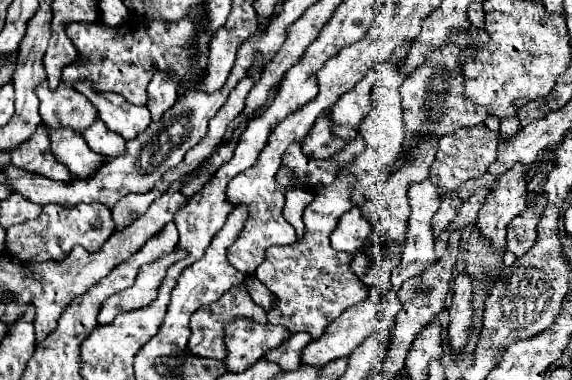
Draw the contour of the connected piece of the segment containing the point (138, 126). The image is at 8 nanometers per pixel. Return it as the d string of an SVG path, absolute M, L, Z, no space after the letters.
M73 86L81 94L85 94L99 112L99 118L125 140L137 138L149 124L151 114L145 106L135 106L119 98L119 94L95 94L91 86Z

